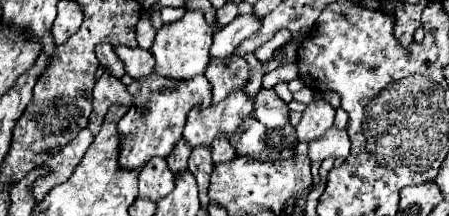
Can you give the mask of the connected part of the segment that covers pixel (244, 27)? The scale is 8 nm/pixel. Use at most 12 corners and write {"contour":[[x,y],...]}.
{"contour":[[236,16],[214,34],[212,58],[228,58],[260,28],[254,16]]}

